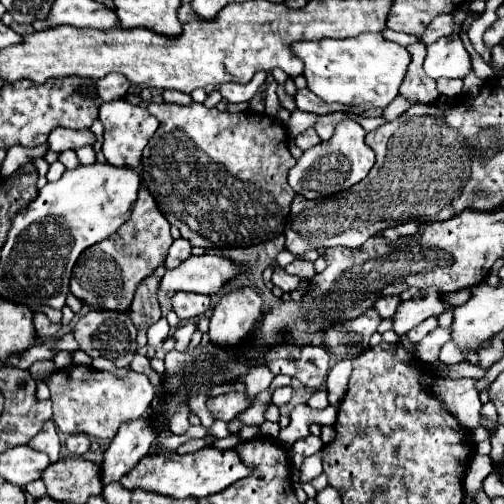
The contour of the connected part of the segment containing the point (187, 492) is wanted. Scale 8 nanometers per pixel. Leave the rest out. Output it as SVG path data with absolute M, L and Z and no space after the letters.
M203 447L203 449L199 449L195 453L187 453L187 455L177 455L175 451L147 455L127 475L123 475L123 479L119 483L129 491L139 487L139 489L169 495L175 499L185 499L185 497L201 499L201 497L227 489L229 485L233 485L239 479L245 479L247 475L251 475L251 467L247 467L239 459L239 453L235 449L221 451L215 447Z

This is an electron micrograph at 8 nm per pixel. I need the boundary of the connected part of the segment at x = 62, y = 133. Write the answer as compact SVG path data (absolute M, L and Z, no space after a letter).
M57 127L51 135L49 135L49 145L51 151L63 153L67 149L79 149L79 147L91 147L95 143L95 135L87 129L87 131L71 131L71 129L63 129Z

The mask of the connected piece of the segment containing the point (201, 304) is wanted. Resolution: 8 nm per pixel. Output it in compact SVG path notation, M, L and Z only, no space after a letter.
M175 293L171 297L173 301L173 311L177 313L179 319L191 319L205 315L209 309L209 297L207 295L195 295L195 293Z

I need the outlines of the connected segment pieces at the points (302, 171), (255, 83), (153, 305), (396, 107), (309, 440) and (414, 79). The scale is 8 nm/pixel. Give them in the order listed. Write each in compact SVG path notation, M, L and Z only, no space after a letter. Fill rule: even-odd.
M343 119L329 141L323 141L311 149L307 149L297 165L289 171L289 185L295 193L307 197L307 199L319 199L329 197L339 191L345 191L367 177L371 167L375 165L375 153L365 143L367 131L359 125L357 119ZM319 195L319 197L313 197Z
M257 73L253 77L253 81L247 85L223 83L223 87L219 87L219 93L223 95L223 99L227 103L243 103L243 101L249 101L257 93L257 89L263 85L263 81L265 81L265 73Z
M159 267L151 277L147 277L137 293L135 293L135 299L133 299L133 305L131 305L131 321L137 329L137 345L139 347L145 347L147 345L147 329L157 323L161 319L161 307L159 307L159 301L157 301L157 289L159 289L159 279L163 279L165 275L165 267Z
M397 95L397 97L383 109L383 117L385 117L385 121L393 121L393 119L397 119L401 113L405 113L409 107L411 107L411 103L405 101L401 95Z
M309 435L309 437L305 437L305 439L295 441L295 445L293 445L291 449L293 449L295 453L301 453L303 457L309 457L309 455L313 455L313 453L321 451L321 449L323 449L323 443L321 443L321 439L319 439L319 437Z
M419 41L415 45L407 47L411 51L411 65L405 81L401 83L401 95L405 99L411 99L411 103L423 103L431 105L437 101L439 91L435 87L433 79L427 79L423 71L423 59L425 59L425 43Z

